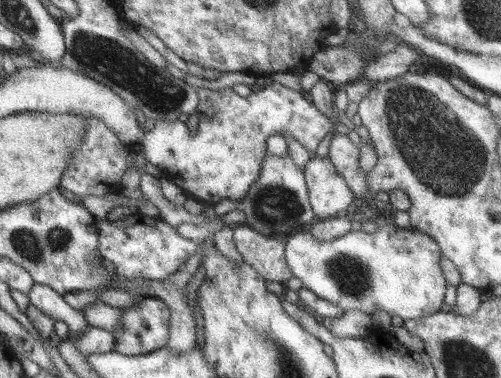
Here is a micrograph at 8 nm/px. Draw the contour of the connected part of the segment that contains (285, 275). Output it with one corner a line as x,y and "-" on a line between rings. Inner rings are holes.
232,226
232,242
244,262
262,274
266,282
278,282
282,286
296,286
294,272
286,264
286,240
268,238
248,226

